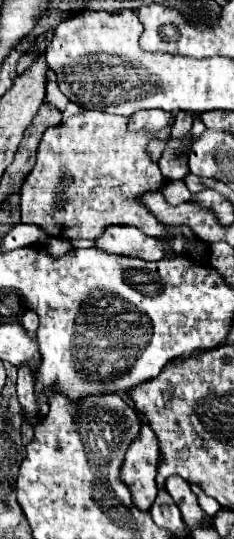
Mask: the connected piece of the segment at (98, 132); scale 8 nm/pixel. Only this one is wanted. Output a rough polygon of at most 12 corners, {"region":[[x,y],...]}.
{"region":[[80,111],[50,127],[22,221],[94,239],[108,225],[176,235],[138,203],[166,184],[160,135]]}

